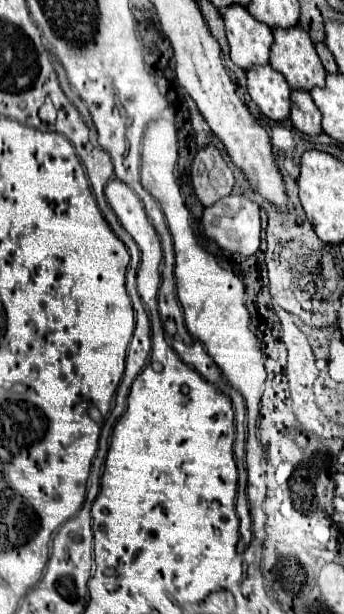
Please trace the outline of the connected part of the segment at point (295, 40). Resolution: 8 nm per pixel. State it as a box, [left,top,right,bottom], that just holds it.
[269,27,327,91]

